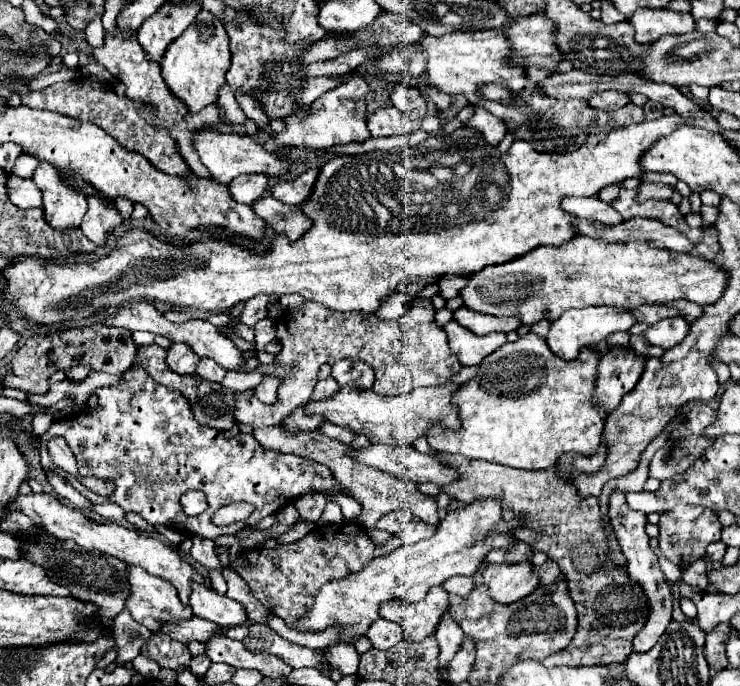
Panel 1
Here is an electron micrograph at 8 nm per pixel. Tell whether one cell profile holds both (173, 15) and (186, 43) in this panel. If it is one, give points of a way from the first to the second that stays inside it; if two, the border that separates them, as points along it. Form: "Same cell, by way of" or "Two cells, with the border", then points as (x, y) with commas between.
Two cells, with the border (160, 63), (169, 44), (195, 22)

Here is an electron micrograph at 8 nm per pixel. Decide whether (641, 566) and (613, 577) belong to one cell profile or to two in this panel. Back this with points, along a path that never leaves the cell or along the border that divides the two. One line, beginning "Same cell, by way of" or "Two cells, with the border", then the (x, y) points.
Two cells, with the border (625, 566), (628, 575), (635, 579), (636, 583), (640, 584), (640, 587), (643, 587), (648, 596), (648, 618), (647, 621), (644, 621), (644, 624)

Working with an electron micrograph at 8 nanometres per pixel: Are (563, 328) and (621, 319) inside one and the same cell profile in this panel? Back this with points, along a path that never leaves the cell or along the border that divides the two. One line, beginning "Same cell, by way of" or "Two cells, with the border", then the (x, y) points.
Same cell, by way of (593, 324)

